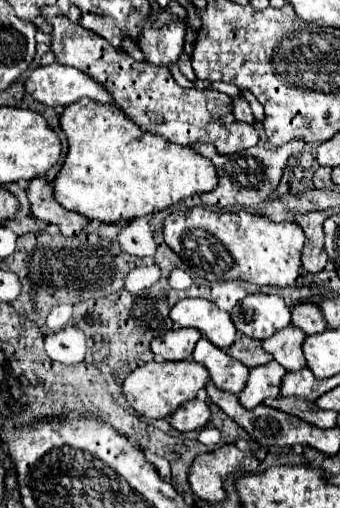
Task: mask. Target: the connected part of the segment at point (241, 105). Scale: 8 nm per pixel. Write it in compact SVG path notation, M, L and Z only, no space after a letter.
M238 96L234 98L234 118L238 118L238 122L246 122L246 124L254 124L254 116L252 116L252 110L250 110L250 104L246 102L244 96Z

